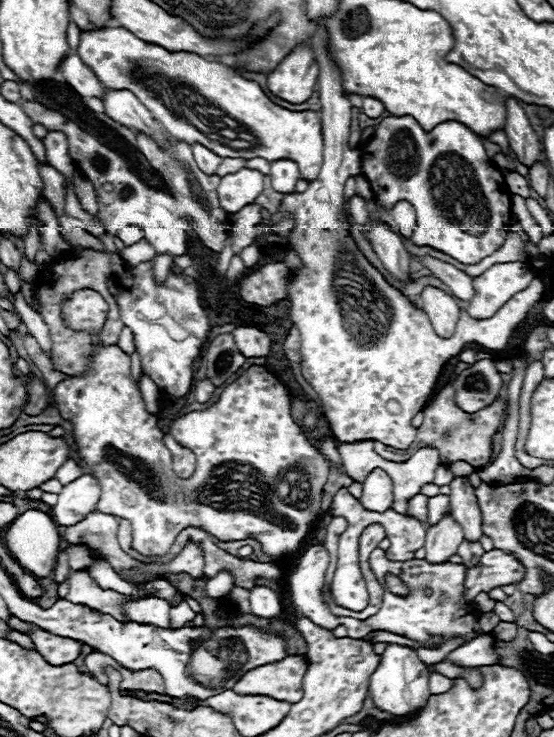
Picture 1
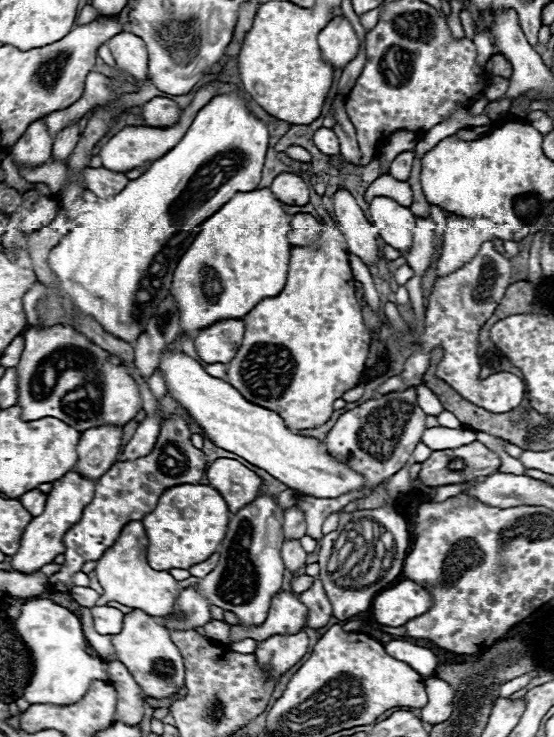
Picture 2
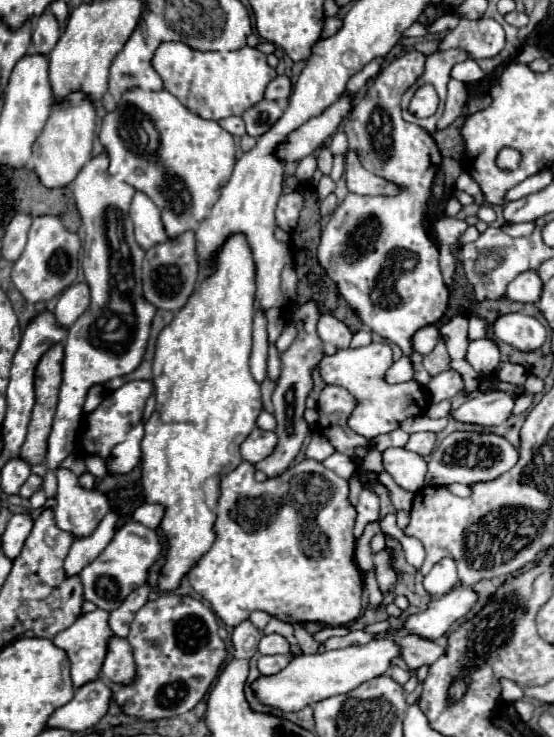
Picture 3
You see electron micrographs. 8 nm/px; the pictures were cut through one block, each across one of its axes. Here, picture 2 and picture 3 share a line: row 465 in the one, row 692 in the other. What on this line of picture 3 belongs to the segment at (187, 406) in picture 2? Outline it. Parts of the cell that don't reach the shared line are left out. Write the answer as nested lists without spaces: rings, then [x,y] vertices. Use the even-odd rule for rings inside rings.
[[[372,640],[370,644],[364,646],[328,650],[320,654],[302,654],[292,658],[292,662],[282,672],[274,676],[256,678],[250,684],[250,688],[260,704],[276,708],[280,712],[298,712],[312,702],[336,694],[348,694],[350,690],[358,688],[362,682],[382,676],[390,666],[388,662],[396,656],[400,656],[396,640]]]

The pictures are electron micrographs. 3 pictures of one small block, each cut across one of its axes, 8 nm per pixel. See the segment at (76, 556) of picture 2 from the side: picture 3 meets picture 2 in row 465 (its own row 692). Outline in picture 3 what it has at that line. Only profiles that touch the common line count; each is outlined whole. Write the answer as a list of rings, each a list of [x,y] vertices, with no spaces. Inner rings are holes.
[[[162,594],[158,600],[146,602],[130,624],[130,634],[126,640],[130,640],[130,646],[134,650],[138,678],[130,686],[114,684],[112,692],[126,714],[138,716],[142,720],[160,720],[192,710],[218,678],[218,672],[228,656],[226,642],[218,636],[218,622],[214,612],[202,600],[180,594]]]

